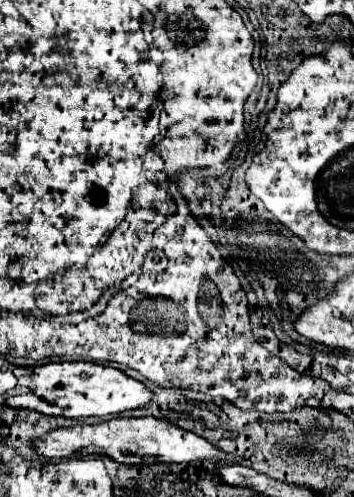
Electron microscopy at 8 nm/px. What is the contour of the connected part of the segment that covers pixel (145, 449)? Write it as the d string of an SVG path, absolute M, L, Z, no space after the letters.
M116 417L110 421L102 421L96 425L74 425L50 431L42 437L36 437L34 443L36 453L48 459L62 457L92 457L104 455L124 465L152 465L152 463L190 463L194 459L212 457L222 463L232 463L234 457L218 451L206 439L172 425L166 419L156 417Z

